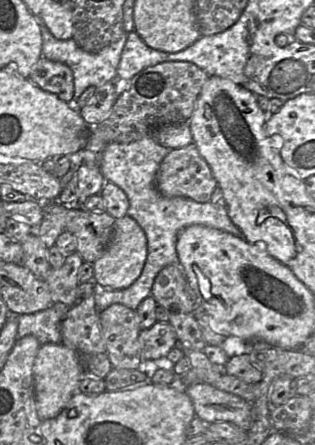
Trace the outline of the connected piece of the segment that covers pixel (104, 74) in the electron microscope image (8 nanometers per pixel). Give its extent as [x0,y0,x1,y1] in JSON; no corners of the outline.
[35,18,127,102]

